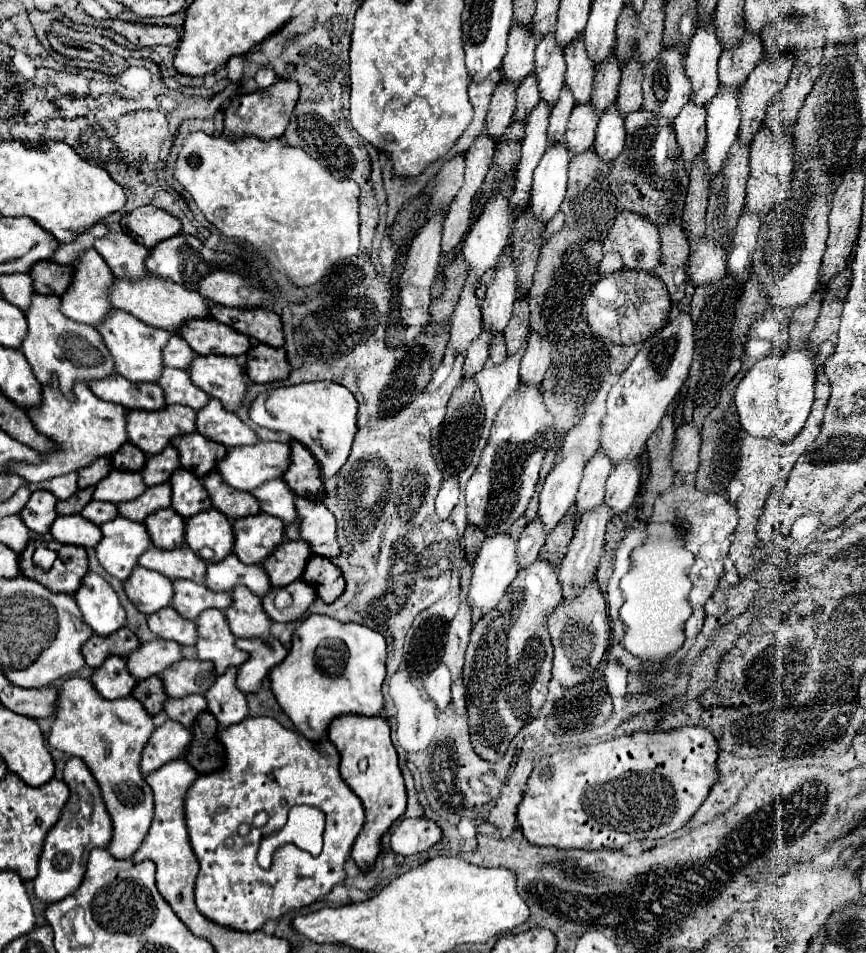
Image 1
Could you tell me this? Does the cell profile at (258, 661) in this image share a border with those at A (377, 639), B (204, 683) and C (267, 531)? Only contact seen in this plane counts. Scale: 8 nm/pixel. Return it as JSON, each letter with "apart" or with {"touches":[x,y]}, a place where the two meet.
{"A":{"touches":[279,663]},"B":"apart","C":"apart"}

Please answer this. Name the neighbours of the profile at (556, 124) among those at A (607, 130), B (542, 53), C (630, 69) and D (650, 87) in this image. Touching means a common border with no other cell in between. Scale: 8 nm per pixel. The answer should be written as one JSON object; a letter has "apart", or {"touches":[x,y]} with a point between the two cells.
{"A":"apart","B":{"touches":[558,96]},"C":"apart","D":"apart"}

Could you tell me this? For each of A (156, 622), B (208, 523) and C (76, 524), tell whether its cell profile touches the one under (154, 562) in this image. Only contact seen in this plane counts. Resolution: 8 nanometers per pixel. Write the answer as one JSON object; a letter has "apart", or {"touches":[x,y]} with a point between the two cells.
{"A":"apart","B":{"touches":[192,549]},"C":"apart"}

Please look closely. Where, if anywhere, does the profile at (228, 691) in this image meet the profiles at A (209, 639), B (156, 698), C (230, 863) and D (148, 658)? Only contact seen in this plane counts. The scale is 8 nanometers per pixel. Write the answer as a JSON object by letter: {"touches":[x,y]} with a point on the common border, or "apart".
{"A":{"touches":[227,669]},"B":"apart","C":{"touches":[234,723]},"D":"apart"}

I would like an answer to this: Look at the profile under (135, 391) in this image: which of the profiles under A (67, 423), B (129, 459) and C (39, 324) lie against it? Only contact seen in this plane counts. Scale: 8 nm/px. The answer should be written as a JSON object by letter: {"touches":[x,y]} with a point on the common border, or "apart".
{"A":{"touches":[106,401]},"B":"apart","C":{"touches":[101,379]}}

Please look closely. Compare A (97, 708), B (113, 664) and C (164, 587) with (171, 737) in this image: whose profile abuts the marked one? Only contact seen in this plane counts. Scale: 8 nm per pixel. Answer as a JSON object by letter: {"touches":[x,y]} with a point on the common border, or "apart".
{"A":{"touches":[141,753]},"B":"apart","C":"apart"}

